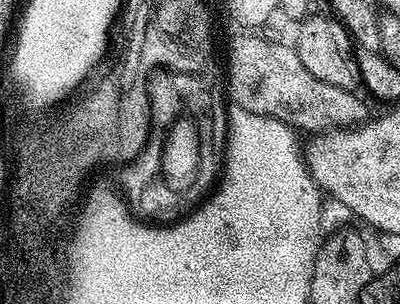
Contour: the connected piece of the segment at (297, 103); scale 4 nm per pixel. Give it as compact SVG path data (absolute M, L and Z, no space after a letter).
M239 32L229 44L226 59L226 94L235 105L246 108L246 112L254 112L258 116L270 116L279 122L287 122L293 128L305 126L308 132L320 132L335 124L340 128L348 128L369 117L359 93L342 88L334 88L334 84L326 84L326 80L318 80L318 76L306 69L306 64L298 56L295 45L284 42L272 42L271 37L261 36L256 32Z

